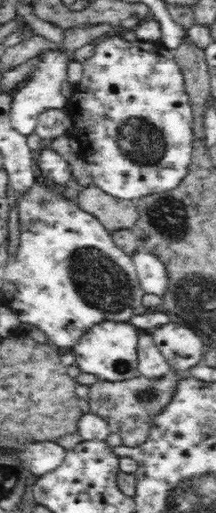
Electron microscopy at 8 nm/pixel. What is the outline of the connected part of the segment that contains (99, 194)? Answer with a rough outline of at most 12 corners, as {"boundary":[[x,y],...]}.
{"boundary":[[95,183],[81,188],[81,209],[111,232],[131,228],[136,201],[113,197]]}

